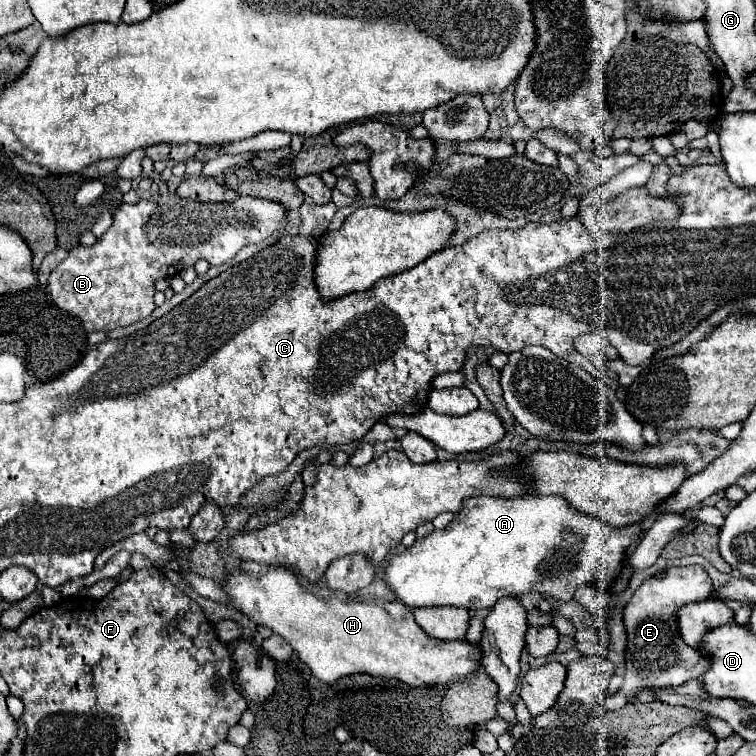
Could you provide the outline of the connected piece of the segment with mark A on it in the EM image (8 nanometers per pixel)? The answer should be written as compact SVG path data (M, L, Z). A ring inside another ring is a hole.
M519 495L519 497L469 497L463 501L461 511L445 527L437 529L425 539L417 539L413 547L399 555L393 555L385 567L383 579L395 591L401 603L407 607L427 605L457 605L469 611L489 609L501 597L521 597L531 591L553 597L557 601L571 601L577 587L585 587L603 577L617 577L623 569L625 551L637 545L641 539L641 525L627 525L613 529L589 517L577 513L563 497L557 495Z

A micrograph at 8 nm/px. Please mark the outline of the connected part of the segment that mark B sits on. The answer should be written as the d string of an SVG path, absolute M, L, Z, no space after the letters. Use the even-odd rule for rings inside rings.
M167 183L159 185L159 197L141 199L135 205L119 205L113 213L113 225L107 233L97 241L91 249L83 249L77 245L69 251L69 257L57 265L57 269L49 277L49 293L55 305L69 315L81 319L85 331L111 331L117 327L125 327L147 319L153 309L153 295L155 295L155 281L169 279L179 271L193 267L197 259L205 259L209 265L221 265L237 255L239 249L263 243L275 231L281 231L287 223L287 211L281 203L271 199L259 199L249 195L239 195L233 201L223 203L201 203L193 199L177 197L169 191Z

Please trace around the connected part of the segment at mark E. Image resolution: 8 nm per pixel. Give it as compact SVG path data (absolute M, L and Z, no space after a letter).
M699 565L689 567L669 567L651 579L647 579L635 593L631 603L623 611L623 621L627 627L627 651L629 661L629 699L653 687L681 685L689 679L699 679L709 661L699 655L697 649L685 645L679 627L675 623L675 613L679 607L691 601L709 599L713 593L713 583L709 575Z

